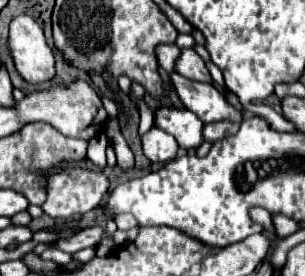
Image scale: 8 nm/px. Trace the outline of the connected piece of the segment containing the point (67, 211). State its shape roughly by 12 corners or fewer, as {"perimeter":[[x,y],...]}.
{"perimeter":[[86,169],[48,179],[44,213],[80,217],[102,203],[108,179]]}

